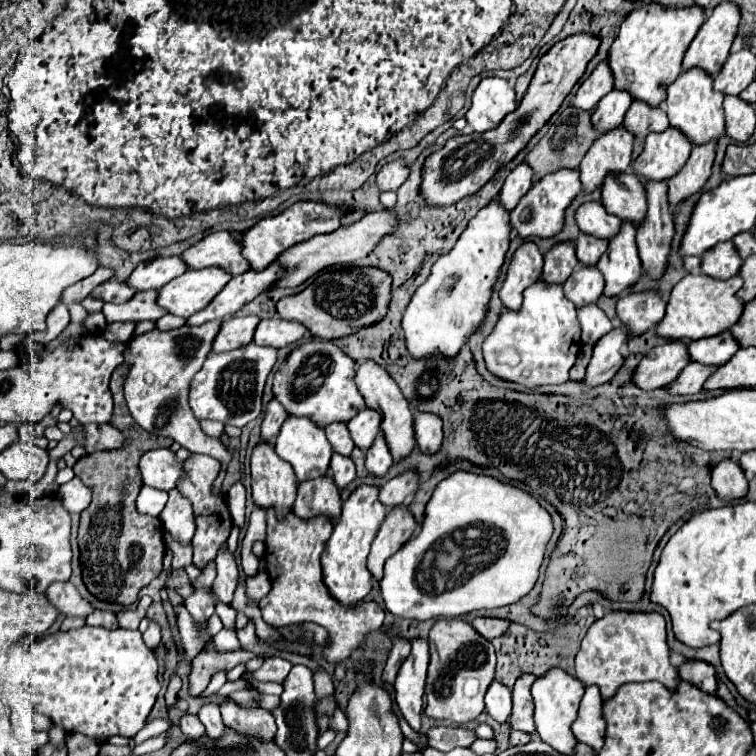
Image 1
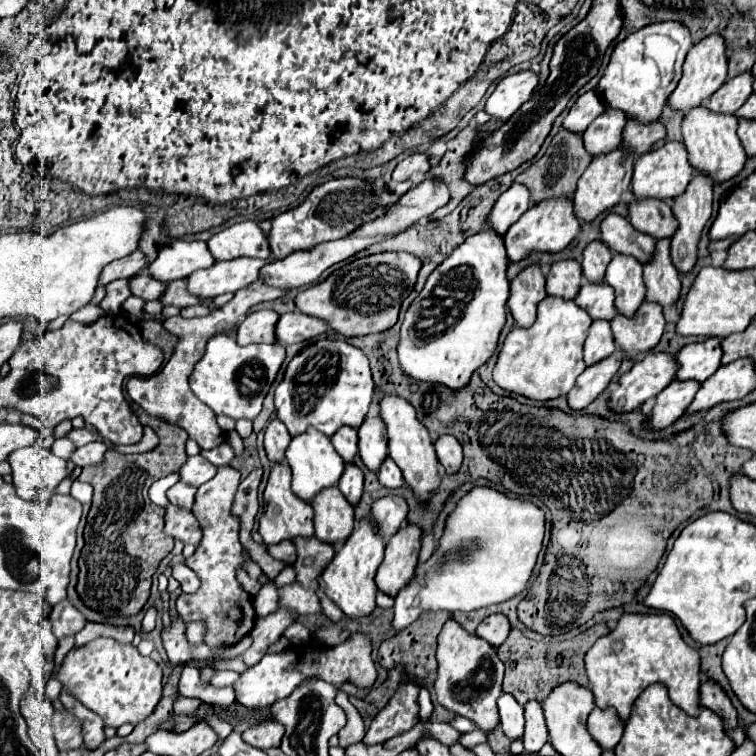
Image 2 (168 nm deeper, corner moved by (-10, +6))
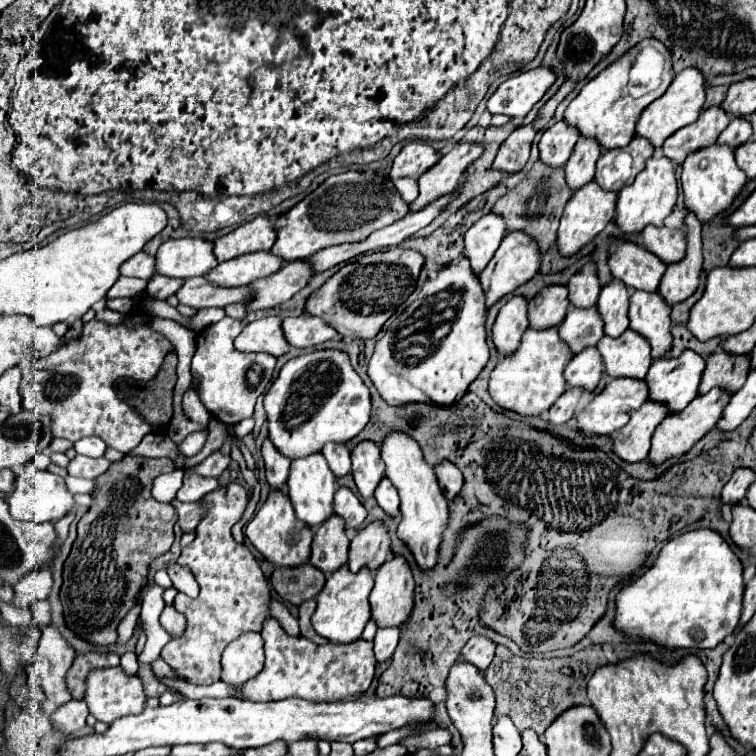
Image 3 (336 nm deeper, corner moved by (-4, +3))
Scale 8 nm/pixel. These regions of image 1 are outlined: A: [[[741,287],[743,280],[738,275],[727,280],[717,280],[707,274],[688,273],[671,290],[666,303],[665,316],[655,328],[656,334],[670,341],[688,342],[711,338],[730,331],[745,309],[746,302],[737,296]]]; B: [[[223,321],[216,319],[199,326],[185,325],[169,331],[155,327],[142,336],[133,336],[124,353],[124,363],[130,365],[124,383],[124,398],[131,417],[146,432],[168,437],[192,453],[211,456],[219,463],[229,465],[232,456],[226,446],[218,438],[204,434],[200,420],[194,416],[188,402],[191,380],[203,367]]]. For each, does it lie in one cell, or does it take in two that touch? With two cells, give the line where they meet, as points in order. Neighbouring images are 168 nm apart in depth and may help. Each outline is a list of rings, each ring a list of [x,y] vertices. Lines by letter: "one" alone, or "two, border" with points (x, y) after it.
A: one
B: one

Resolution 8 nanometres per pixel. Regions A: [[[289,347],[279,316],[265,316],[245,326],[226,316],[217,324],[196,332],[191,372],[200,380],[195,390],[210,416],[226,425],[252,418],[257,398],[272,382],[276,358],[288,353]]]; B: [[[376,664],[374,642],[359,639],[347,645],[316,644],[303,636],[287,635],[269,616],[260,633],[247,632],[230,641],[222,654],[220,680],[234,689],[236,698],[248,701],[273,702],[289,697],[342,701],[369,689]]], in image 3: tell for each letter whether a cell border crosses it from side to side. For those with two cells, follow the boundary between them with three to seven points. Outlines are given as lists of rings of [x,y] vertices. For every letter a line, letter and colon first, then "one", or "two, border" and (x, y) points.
A: two, border (244, 326), (233, 341), (233, 345), (238, 350), (267, 352), (276, 357)
B: two, border (260, 633), (263, 642), (263, 665), (260, 671), (239, 690), (238, 693), (243, 698)

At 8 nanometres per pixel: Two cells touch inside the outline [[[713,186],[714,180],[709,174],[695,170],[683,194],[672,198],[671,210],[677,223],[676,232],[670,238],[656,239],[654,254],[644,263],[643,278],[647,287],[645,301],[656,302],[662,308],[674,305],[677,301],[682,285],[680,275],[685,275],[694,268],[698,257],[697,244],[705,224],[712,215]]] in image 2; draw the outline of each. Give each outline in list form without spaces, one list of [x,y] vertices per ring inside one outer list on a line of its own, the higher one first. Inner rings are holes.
[[[695,170],[683,194],[672,198],[673,205],[671,206],[671,210],[677,223],[675,235],[671,237],[672,257],[680,275],[685,275],[685,273],[692,270],[696,263],[698,257],[697,244],[703,232],[703,228],[706,226],[705,224],[707,224],[712,215],[713,186],[714,180],[712,180],[709,174]]]
[[[671,237],[656,239],[654,254],[643,266],[643,278],[645,287],[647,287],[645,301],[656,302],[662,308],[674,305],[674,302],[678,299],[682,285],[680,272],[673,262],[671,242]]]

